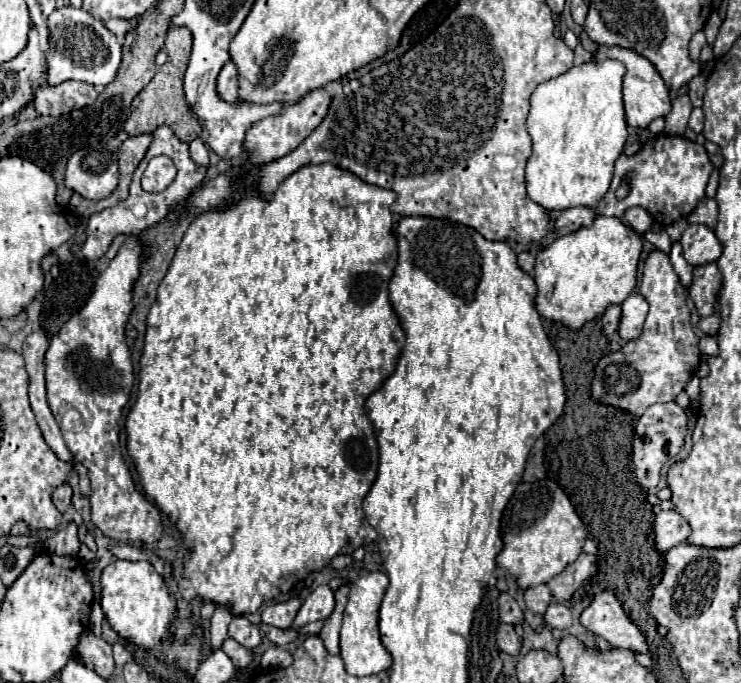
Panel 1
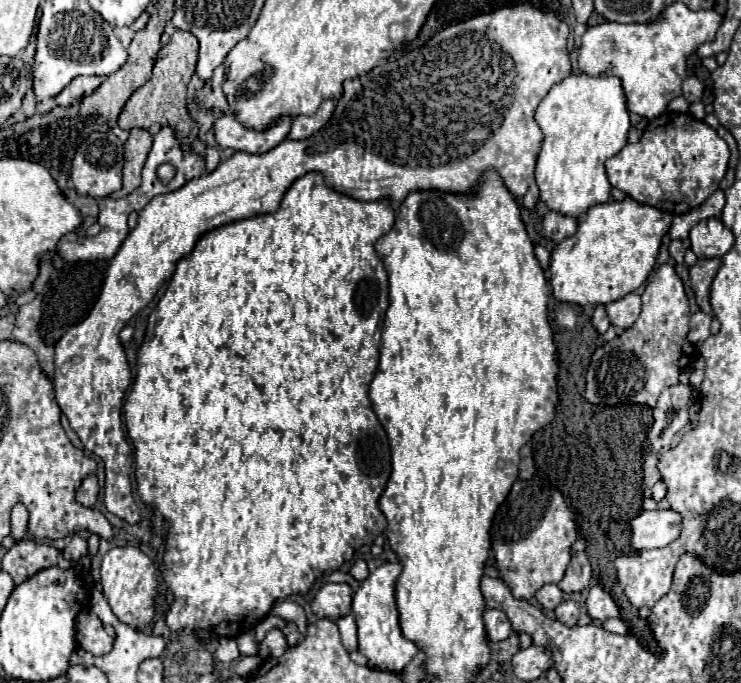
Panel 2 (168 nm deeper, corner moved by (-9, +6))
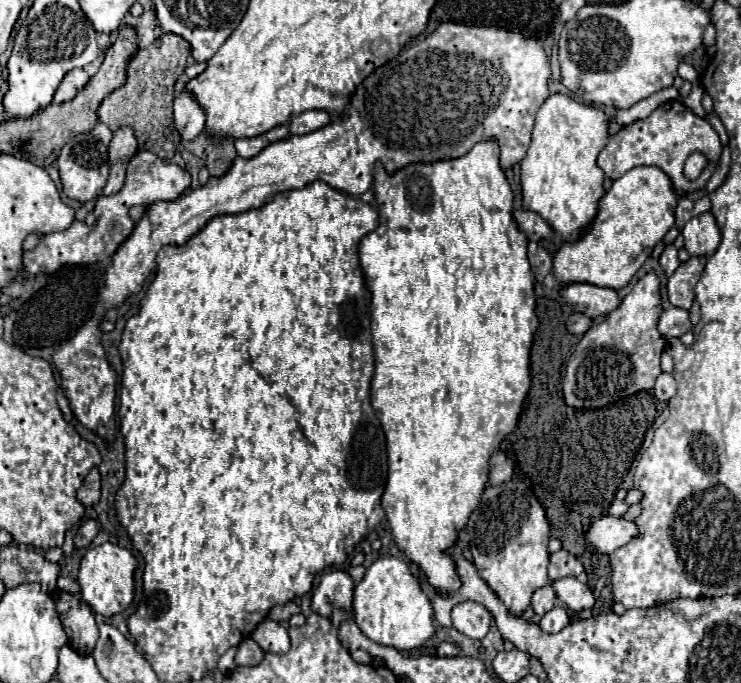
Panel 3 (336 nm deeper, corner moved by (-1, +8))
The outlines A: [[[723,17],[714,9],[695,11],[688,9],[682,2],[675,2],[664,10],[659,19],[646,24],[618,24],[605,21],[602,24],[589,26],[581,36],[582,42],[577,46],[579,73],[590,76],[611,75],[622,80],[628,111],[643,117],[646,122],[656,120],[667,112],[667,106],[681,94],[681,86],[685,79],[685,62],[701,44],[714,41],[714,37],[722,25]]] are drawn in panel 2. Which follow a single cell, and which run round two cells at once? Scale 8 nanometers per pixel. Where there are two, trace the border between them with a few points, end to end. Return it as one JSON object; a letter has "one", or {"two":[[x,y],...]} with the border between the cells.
{"A":"one"}

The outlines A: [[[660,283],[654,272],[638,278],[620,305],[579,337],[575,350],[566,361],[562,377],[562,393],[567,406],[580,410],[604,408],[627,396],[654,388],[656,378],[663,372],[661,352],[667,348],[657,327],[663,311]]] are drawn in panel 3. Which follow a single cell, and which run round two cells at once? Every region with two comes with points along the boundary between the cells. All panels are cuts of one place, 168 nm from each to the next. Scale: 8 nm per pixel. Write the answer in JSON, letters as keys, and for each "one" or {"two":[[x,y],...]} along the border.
{"A":"one"}

